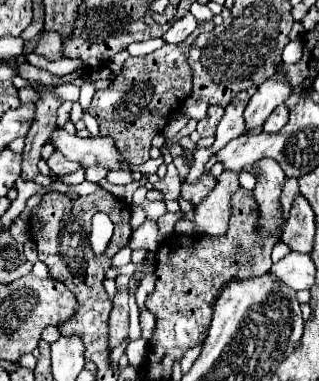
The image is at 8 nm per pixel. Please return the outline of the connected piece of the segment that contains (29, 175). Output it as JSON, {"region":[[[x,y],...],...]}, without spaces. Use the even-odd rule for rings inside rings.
{"region":[[[40,93],[42,101],[36,105],[36,119],[32,123],[32,129],[26,135],[26,147],[24,147],[24,161],[22,161],[22,179],[34,181],[38,171],[38,161],[42,147],[50,139],[52,131],[56,131],[56,109],[62,101],[58,101],[52,93]]]}

